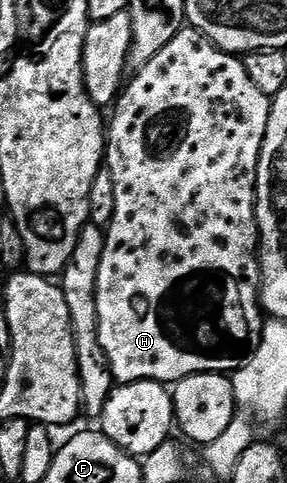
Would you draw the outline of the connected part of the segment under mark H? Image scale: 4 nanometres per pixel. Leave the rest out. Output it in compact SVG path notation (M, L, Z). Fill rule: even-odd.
M192 26L181 29L147 66L136 69L133 81L124 85L117 98L113 121L107 124L107 170L115 182L115 214L105 229L103 262L99 262L97 305L99 306L99 342L105 351L109 369L117 384L140 380L158 380L172 386L200 372L232 374L253 355L261 341L263 309L259 299L261 262L257 231L257 167L269 121L271 98L251 82L244 63L234 53L212 44Z

